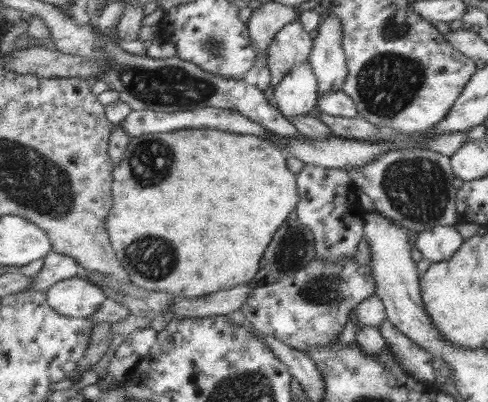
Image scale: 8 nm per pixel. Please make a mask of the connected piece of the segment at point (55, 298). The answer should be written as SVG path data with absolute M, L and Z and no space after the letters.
M78 277L57 282L47 295L49 306L70 318L91 318L108 300L105 290Z

